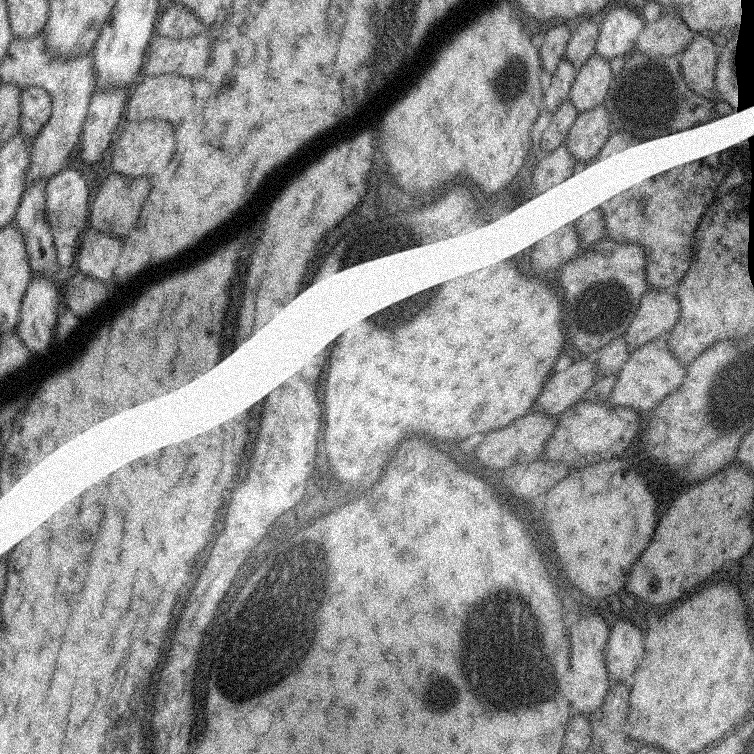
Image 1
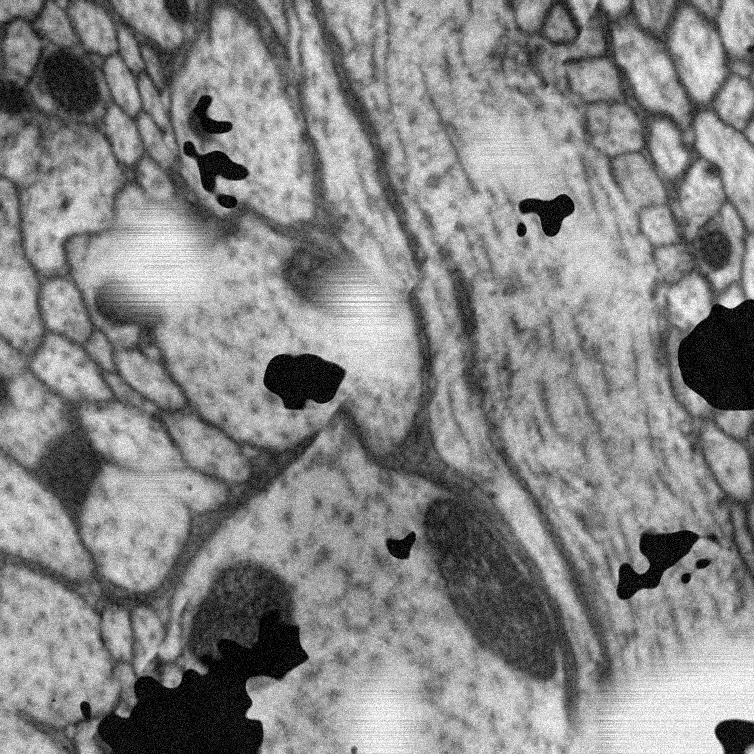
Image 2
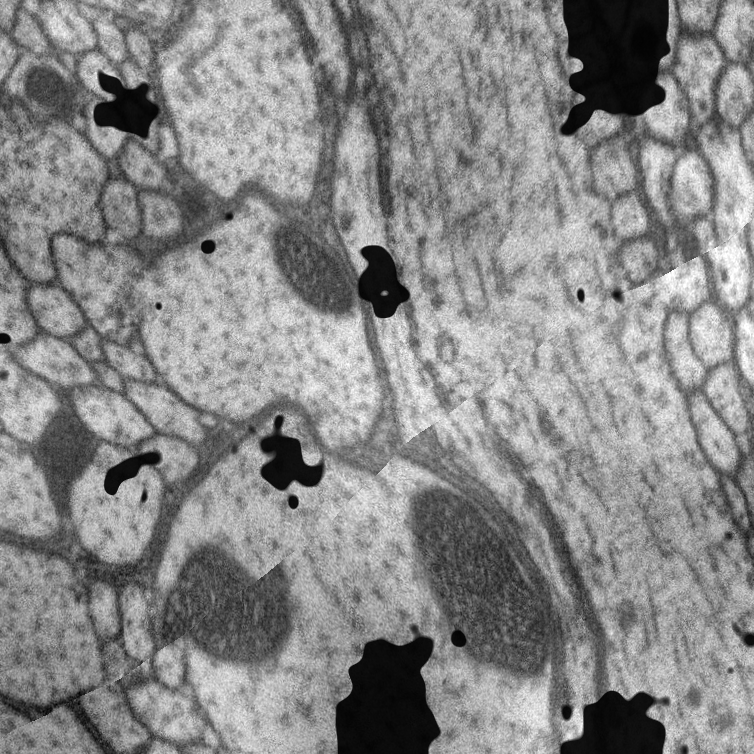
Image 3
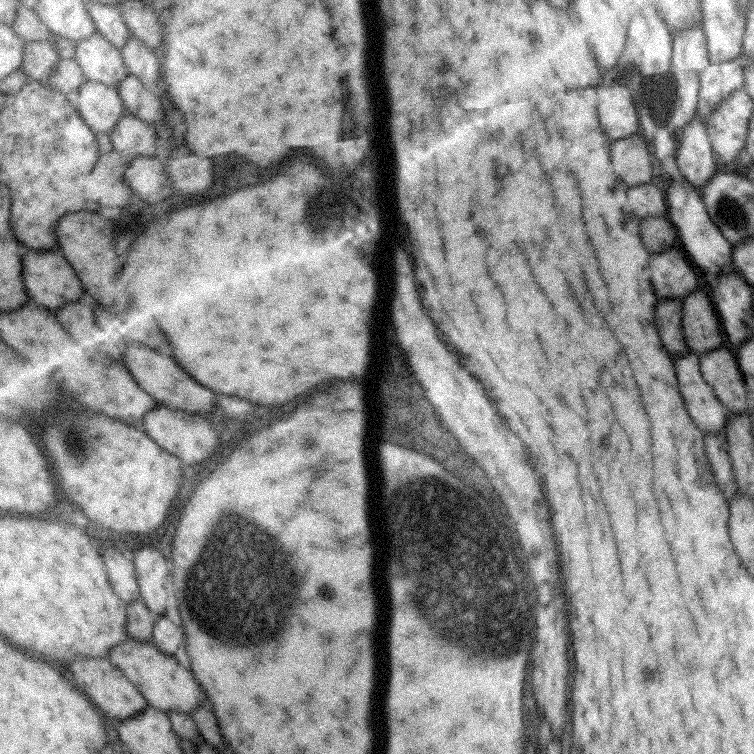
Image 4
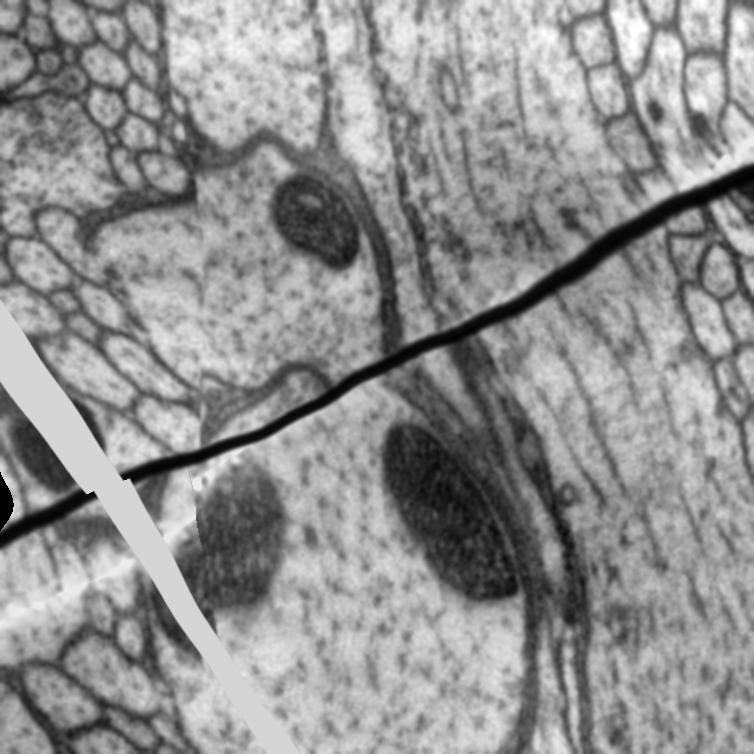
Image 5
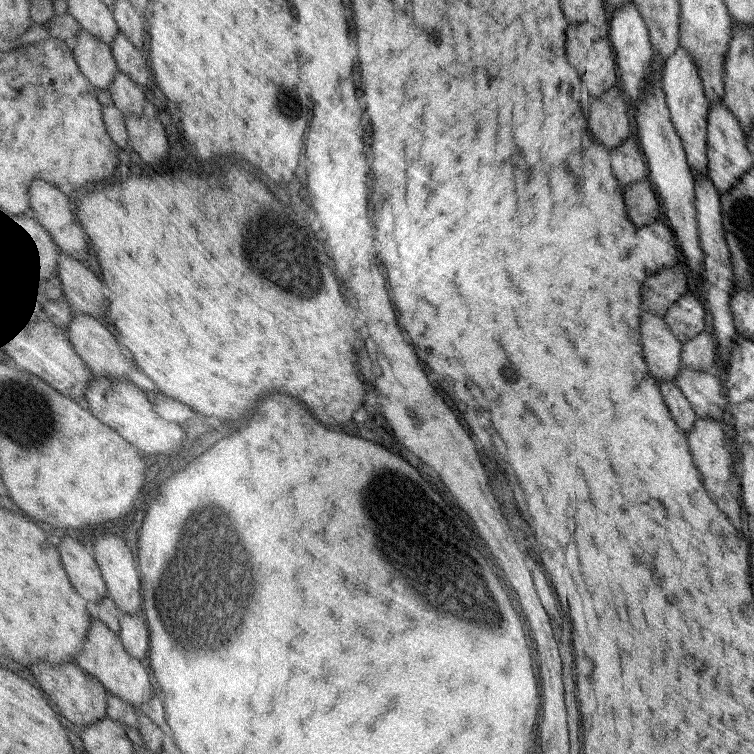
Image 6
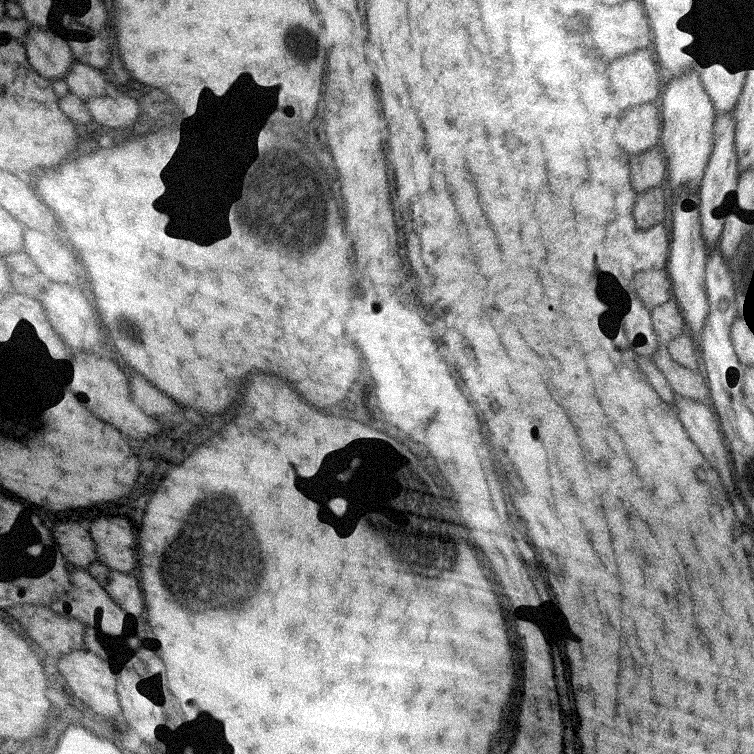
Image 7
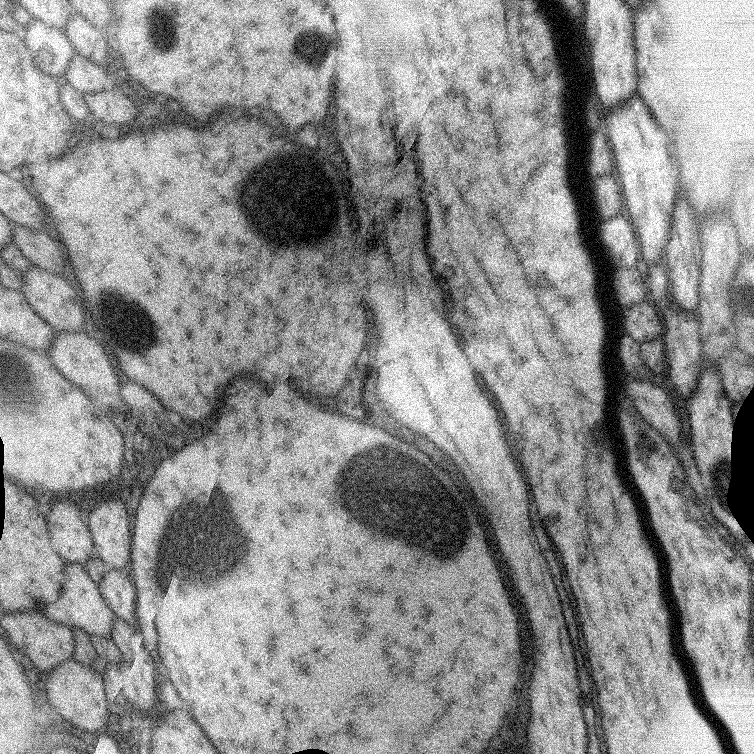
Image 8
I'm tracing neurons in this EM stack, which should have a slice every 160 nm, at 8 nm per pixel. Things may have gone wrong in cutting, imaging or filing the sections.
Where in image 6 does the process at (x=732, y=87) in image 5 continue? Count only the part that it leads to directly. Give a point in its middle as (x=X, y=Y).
(x=746, y=90)

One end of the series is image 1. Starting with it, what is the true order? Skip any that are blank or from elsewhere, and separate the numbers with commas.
1, 2, 3, 4, 5, 6, 7, 8

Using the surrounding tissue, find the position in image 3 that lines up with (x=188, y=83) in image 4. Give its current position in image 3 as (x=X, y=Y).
(x=172, y=89)

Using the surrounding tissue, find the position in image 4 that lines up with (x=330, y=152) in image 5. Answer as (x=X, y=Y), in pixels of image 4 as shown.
(x=368, y=158)

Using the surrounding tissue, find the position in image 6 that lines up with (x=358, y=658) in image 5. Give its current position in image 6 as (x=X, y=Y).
(x=327, y=716)

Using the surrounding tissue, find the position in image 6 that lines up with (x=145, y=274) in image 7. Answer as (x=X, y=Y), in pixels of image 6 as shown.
(x=151, y=297)

